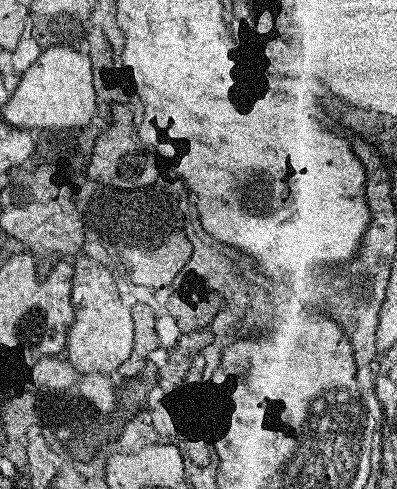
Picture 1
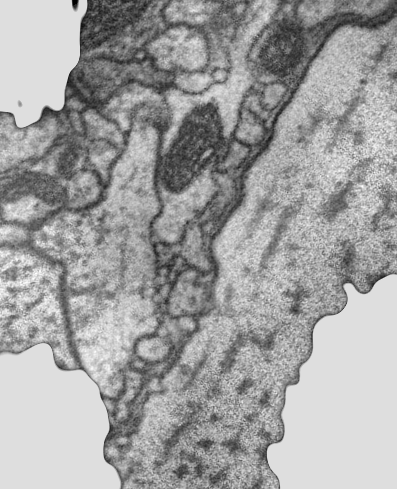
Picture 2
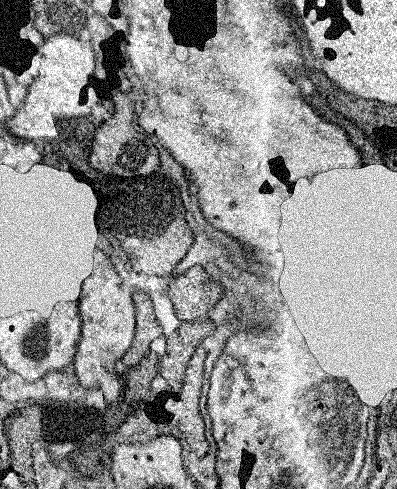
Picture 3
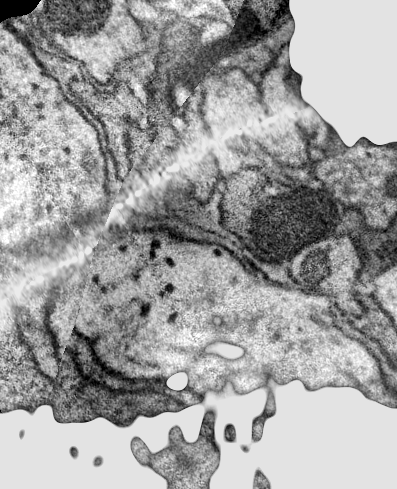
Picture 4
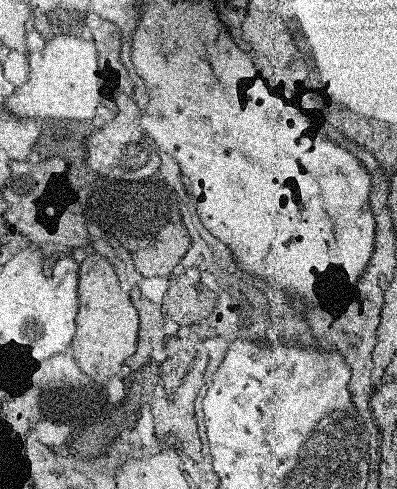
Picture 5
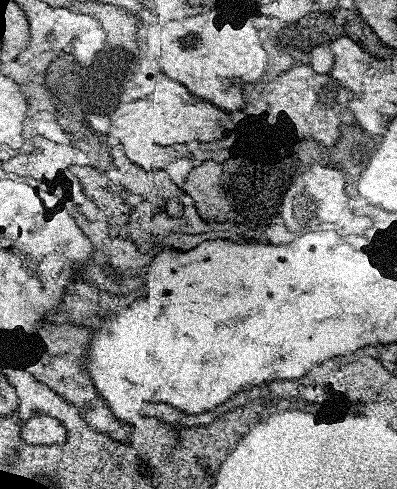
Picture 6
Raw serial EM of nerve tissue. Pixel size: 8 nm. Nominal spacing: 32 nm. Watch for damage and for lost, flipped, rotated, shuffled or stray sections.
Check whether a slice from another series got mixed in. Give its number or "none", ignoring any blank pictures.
2

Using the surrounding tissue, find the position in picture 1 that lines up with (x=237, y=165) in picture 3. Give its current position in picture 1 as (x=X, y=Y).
(x=233, y=177)

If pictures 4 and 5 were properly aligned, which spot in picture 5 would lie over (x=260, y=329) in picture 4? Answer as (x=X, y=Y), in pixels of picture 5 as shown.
(x=213, y=130)

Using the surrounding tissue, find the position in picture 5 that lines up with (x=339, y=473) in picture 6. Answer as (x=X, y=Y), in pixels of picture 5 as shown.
(x=359, y=13)

